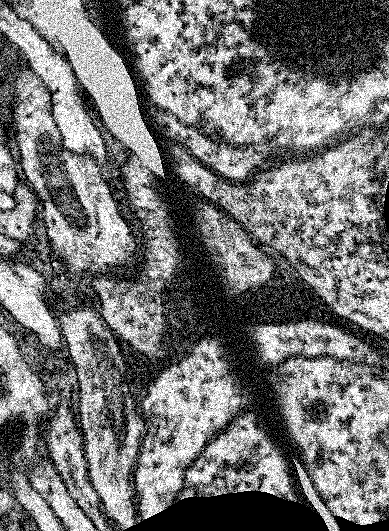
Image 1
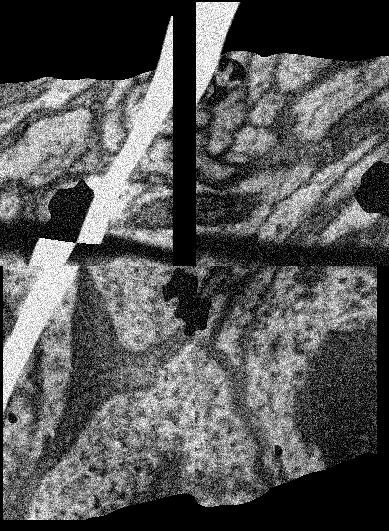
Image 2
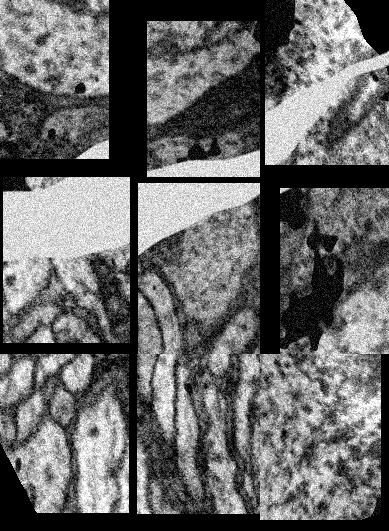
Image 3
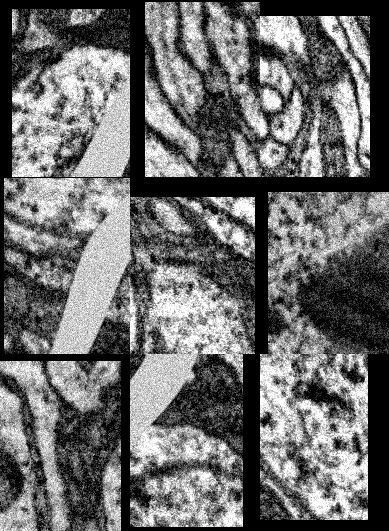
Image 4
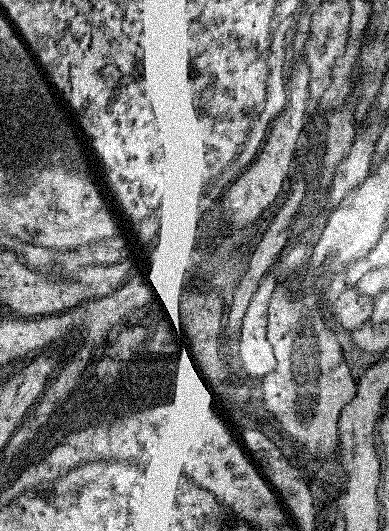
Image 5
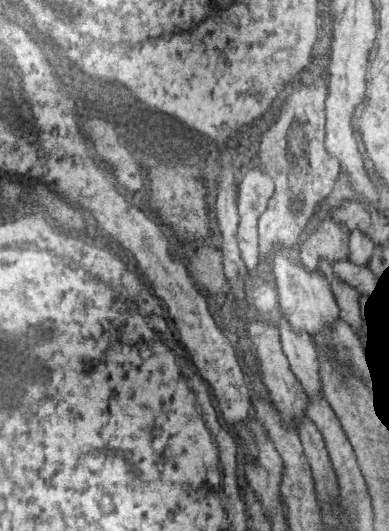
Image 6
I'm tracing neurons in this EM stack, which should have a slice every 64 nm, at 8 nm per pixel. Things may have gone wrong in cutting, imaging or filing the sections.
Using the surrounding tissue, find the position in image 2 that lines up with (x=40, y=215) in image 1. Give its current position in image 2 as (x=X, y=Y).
(x=206, y=175)

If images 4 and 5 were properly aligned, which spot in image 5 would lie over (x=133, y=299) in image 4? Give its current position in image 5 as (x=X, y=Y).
(x=246, y=311)

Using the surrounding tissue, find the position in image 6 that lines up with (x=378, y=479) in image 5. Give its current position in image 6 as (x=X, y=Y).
(x=366, y=90)

